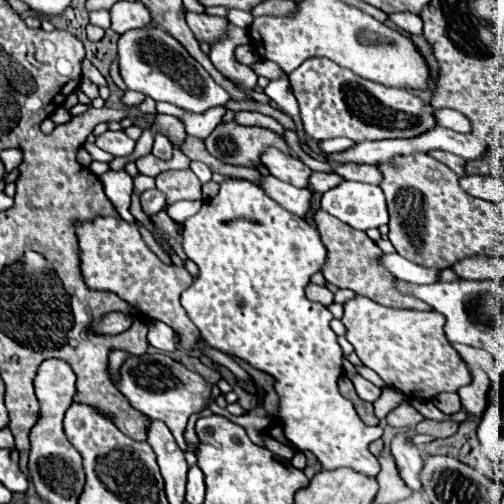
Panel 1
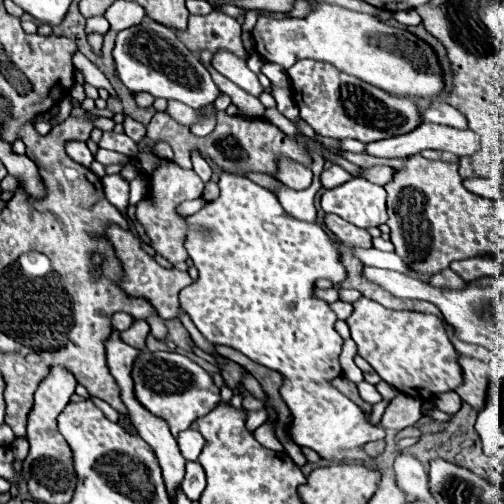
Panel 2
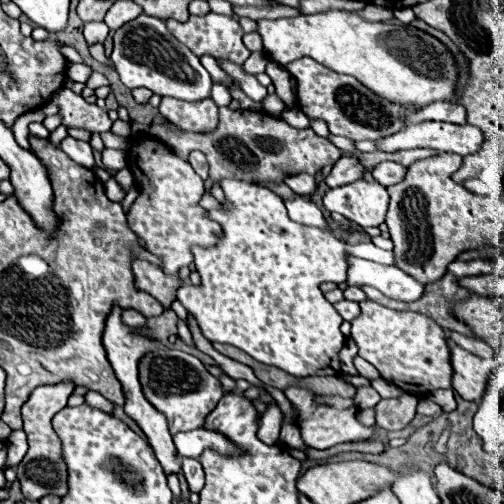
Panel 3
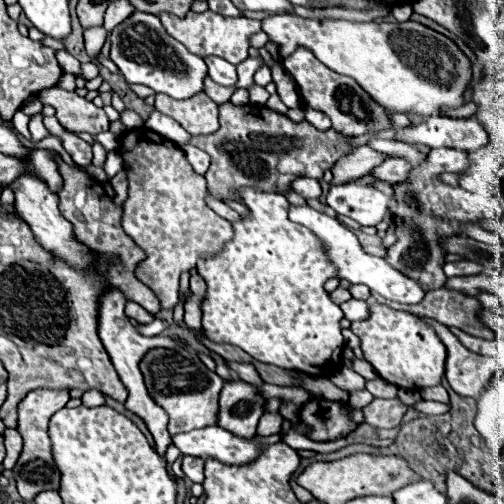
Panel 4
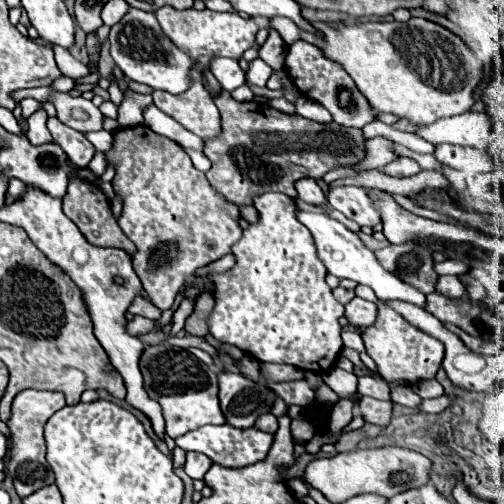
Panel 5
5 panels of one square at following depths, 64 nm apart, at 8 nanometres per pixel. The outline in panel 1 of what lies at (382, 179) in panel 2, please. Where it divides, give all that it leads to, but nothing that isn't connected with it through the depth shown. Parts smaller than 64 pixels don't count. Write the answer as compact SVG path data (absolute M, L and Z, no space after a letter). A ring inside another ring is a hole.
M344 164L336 166L334 172L342 176L342 180L352 180L352 182L370 182L378 184L380 182L380 172L376 166L358 166L358 164Z

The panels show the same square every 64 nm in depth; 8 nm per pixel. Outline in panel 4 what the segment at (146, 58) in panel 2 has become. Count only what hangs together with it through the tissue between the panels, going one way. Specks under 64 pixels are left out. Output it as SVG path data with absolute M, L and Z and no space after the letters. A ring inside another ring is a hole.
M134 12L128 20L124 20L124 24L118 24L110 32L110 40L110 60L118 66L128 84L144 84L154 92L162 92L178 100L192 98L204 90L204 78L208 74L204 60L174 40L164 30L158 16Z

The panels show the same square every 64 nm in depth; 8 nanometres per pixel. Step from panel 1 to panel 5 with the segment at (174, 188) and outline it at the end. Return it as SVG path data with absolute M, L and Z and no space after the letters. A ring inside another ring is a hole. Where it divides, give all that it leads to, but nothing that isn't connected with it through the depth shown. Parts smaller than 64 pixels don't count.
M148 126L118 130L114 134L112 150L106 152L106 160L116 166L116 176L112 180L112 186L116 194L122 196L122 202L124 202L124 210L122 210L122 216L118 218L118 224L122 232L138 248L136 256L132 258L134 272L140 278L144 290L152 296L152 302L164 312L174 304L180 286L186 280L192 280L198 268L204 268L210 262L226 256L232 244L240 240L240 232L242 232L242 228L238 226L240 210L236 204L228 204L224 198L212 192L212 186L208 186L204 172L192 166L182 146L178 146L170 138L164 138L152 132Z

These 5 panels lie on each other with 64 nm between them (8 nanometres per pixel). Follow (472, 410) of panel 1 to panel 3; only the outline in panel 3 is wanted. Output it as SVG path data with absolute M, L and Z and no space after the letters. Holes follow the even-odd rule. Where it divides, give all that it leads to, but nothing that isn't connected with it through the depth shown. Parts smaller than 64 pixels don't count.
M448 340L448 344L450 344L450 350L452 350L452 366L454 366L454 384L452 386L454 386L454 390L468 402L480 402L486 388L488 388L488 376L494 368L494 362L472 356L472 354L464 352L462 348L456 348L456 344L452 344L450 340Z

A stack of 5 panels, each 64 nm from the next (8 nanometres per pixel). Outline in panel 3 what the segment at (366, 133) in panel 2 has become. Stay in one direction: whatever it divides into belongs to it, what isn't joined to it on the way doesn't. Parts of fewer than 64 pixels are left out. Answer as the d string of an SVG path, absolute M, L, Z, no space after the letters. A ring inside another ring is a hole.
M300 58L286 66L286 70L296 80L296 102L298 108L310 118L310 120L324 120L328 124L330 134L344 136L350 140L380 140L390 136L392 132L400 132L406 126L406 106L394 104L378 94L374 94L370 88L366 88L362 82L358 82L354 76L338 74L322 64L318 64L312 58Z

